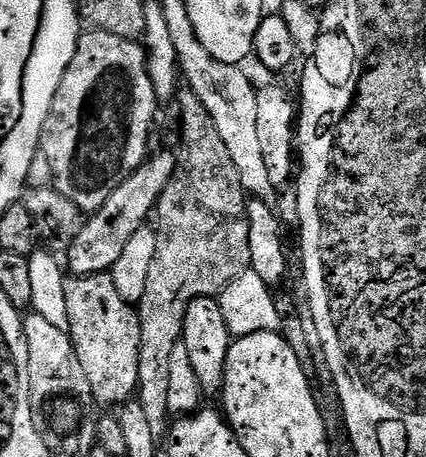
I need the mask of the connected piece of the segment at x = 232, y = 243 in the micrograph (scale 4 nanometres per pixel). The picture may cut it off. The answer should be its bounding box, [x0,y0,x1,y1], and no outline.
[136,89,250,437]

